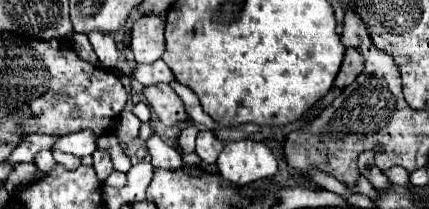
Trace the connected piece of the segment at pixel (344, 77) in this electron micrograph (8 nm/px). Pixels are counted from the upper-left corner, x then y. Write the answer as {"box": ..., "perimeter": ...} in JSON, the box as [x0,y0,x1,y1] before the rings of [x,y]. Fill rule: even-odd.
{"box":[335,47,365,87],"perimeter":[[[349,47],[345,51],[345,59],[343,59],[343,65],[341,65],[341,71],[335,79],[335,85],[337,87],[347,87],[351,85],[351,81],[357,79],[357,75],[363,71],[363,65],[365,65],[365,59],[363,55],[359,53],[359,49],[355,47]]]}

